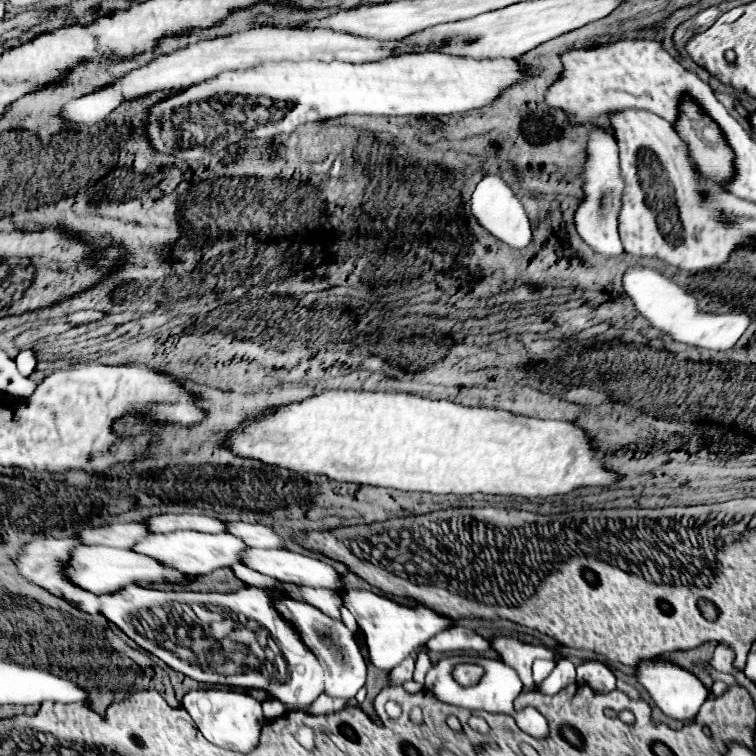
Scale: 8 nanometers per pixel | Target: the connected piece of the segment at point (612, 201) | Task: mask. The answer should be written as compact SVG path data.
M592 126L586 134L586 160L580 172L580 190L582 198L574 212L574 226L578 236L600 256L616 258L622 254L620 238L616 232L616 210L620 210L620 194L622 194L622 180L608 176L608 164L618 160L616 142L608 130L602 126Z

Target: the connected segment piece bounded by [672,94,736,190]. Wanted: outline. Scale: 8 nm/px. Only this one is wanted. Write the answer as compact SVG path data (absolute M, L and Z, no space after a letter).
M684 94L680 98L680 106L678 106L678 118L674 122L674 132L678 134L678 138L684 142L690 160L694 162L698 174L712 182L714 186L718 186L720 190L726 190L726 184L734 178L736 170L734 170L734 152L728 146L728 142L724 140L724 134L720 130L720 126L708 118L708 114L704 114L704 110L700 108L700 104L694 98L688 98L688 94Z

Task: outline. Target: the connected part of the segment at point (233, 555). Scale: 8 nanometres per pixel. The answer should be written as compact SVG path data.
M170 532L170 534L148 534L146 538L138 540L132 546L132 552L136 554L144 554L154 558L156 562L160 562L162 566L168 566L172 570L180 570L184 576L192 574L192 576L200 576L200 574L210 574L216 568L236 568L236 566L244 566L238 560L238 552L244 550L246 546L232 534L202 534L202 532Z

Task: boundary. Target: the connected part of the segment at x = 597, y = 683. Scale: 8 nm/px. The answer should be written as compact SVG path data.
M596 660L584 662L576 668L576 672L578 672L578 682L588 684L596 694L608 694L616 689L616 677L602 662Z

